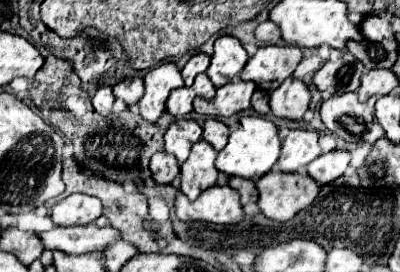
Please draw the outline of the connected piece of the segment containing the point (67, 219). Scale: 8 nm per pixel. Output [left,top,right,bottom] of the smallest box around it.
[52,193,102,227]

